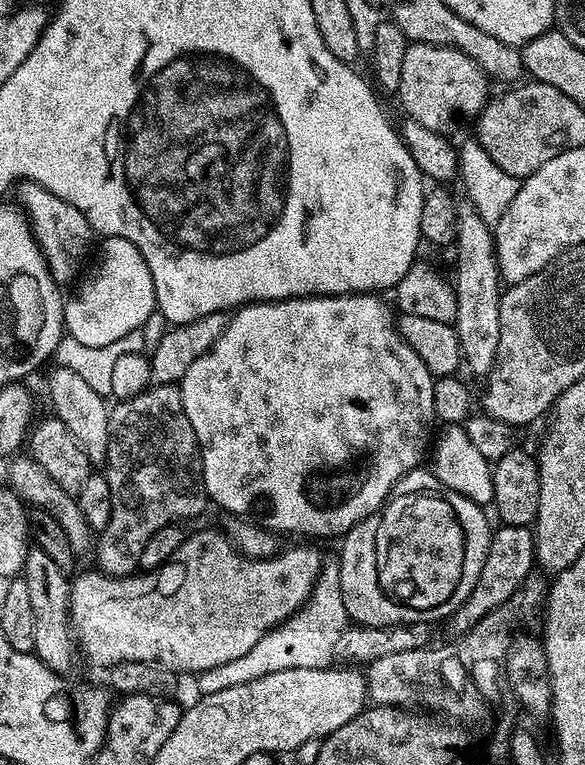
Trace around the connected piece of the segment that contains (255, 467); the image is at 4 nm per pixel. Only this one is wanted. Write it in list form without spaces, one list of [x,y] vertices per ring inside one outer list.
[[[376,294],[354,296],[295,296],[292,300],[266,300],[258,304],[245,304],[231,313],[221,337],[201,357],[198,357],[178,387],[182,406],[190,426],[194,426],[200,447],[200,461],[204,475],[204,489],[213,505],[232,512],[236,518],[251,518],[263,527],[277,533],[293,532],[296,536],[343,537],[355,524],[373,516],[384,507],[392,487],[407,472],[415,472],[425,463],[436,420],[434,410],[434,374],[418,358],[413,348],[400,337],[398,324],[392,320],[388,304]]]

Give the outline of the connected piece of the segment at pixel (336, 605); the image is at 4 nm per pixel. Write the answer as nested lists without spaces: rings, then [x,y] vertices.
[[[332,558],[332,560],[325,559],[321,563],[320,573],[316,575],[316,585],[312,587],[312,592],[308,595],[307,602],[289,620],[285,620],[280,627],[272,628],[262,638],[258,638],[258,642],[254,642],[254,646],[250,650],[246,650],[246,654],[242,654],[242,658],[234,658],[222,666],[214,666],[210,670],[199,673],[199,695],[209,696],[210,694],[218,694],[218,690],[226,690],[230,686],[238,686],[242,682],[250,682],[254,678],[262,678],[266,674],[277,672],[278,670],[286,670],[287,668],[329,667],[336,655],[338,638],[343,634],[344,629],[349,627],[349,624],[346,602],[342,602],[340,561],[336,558]]]

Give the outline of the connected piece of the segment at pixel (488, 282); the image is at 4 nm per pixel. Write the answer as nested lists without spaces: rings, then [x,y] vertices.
[[[466,198],[461,199],[456,206],[454,251],[456,251],[454,289],[457,300],[454,327],[460,339],[459,355],[464,356],[469,370],[474,375],[486,378],[498,354],[502,281],[500,269],[496,267],[496,244],[493,231],[480,217],[476,207]]]

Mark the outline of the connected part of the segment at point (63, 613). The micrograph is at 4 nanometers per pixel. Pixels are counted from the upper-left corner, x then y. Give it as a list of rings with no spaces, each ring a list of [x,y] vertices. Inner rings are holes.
[[[35,546],[29,547],[24,563],[22,579],[26,582],[30,603],[34,613],[34,655],[46,665],[50,670],[61,674],[68,674],[75,662],[78,660],[78,641],[72,634],[72,619],[68,616],[68,607],[70,606],[70,583],[69,573],[66,573],[47,556],[46,550]]]

